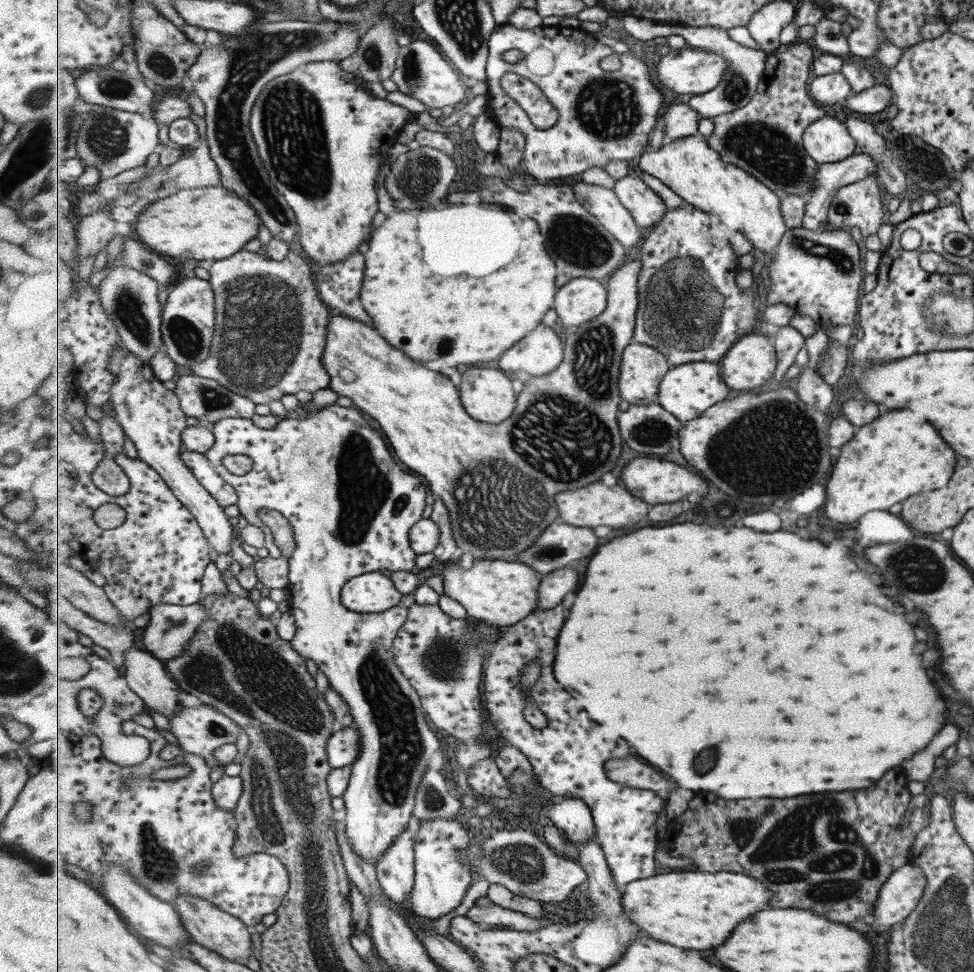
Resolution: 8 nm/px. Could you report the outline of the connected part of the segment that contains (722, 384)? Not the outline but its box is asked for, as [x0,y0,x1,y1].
[659,362,731,423]

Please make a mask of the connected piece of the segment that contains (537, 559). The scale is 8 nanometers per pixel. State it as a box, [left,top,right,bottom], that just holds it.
[519,524,601,574]

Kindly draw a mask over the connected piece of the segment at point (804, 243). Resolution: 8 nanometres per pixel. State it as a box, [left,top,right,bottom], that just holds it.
[767,227,861,331]

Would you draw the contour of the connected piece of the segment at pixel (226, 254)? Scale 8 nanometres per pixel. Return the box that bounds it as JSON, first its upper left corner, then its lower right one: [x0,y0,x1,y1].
[133,186,263,264]

